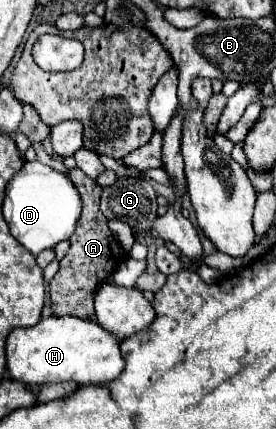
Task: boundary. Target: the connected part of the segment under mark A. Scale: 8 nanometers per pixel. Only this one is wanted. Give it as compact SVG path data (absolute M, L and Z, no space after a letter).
M78 167L70 169L68 177L78 187L84 207L82 207L78 227L74 235L70 237L72 247L66 253L66 257L60 261L60 269L50 283L50 303L52 303L50 307L56 317L74 315L80 319L92 319L94 317L94 293L128 259L128 253L120 247L118 239L114 239L108 227L108 219L100 213L100 197L104 189L98 187L94 179L86 177L84 171L80 171Z

